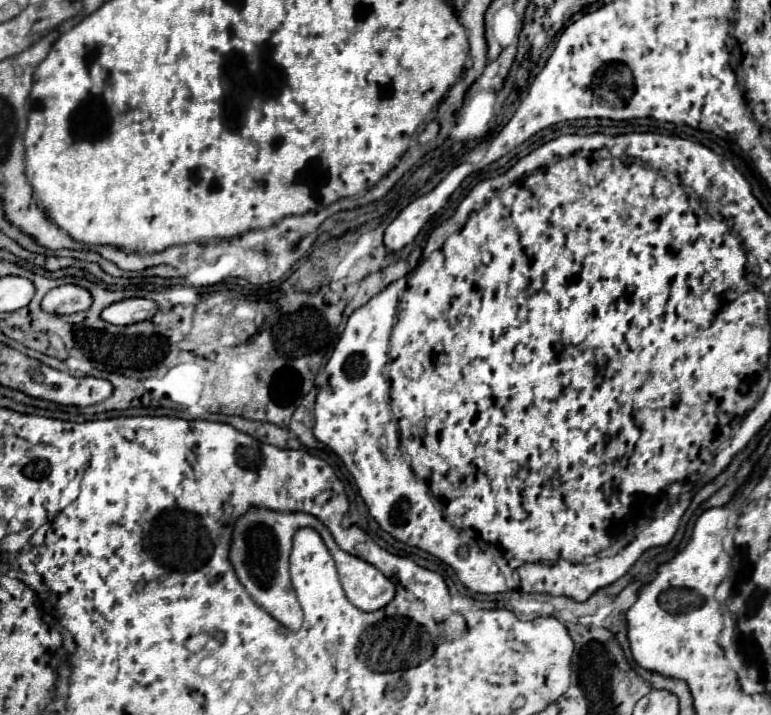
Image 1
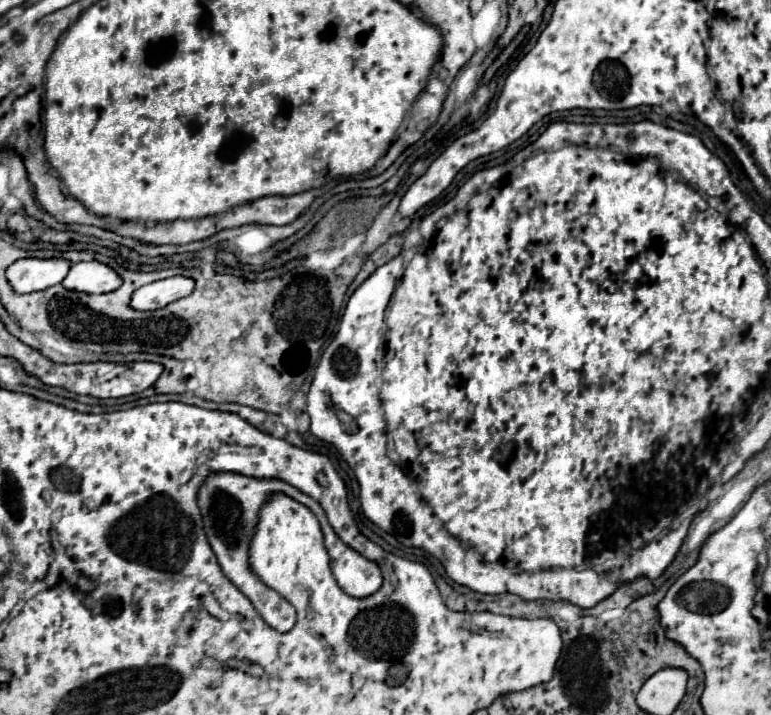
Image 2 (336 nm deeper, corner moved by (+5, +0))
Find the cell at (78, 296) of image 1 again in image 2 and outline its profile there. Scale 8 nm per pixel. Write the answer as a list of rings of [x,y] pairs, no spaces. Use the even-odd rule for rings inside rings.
[[[89,261],[89,263],[71,265],[61,285],[69,291],[101,295],[101,293],[115,291],[121,285],[121,279],[111,267],[97,261]]]

